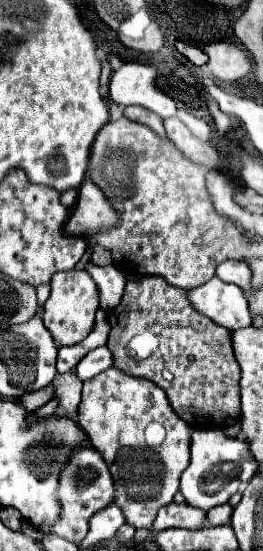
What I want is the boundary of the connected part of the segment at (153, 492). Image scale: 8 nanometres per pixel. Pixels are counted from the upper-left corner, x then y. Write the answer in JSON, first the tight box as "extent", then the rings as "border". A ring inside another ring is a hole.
{"extent":[77,366,191,528],"border":[[[115,366],[83,384],[77,420],[83,432],[87,432],[91,446],[109,466],[115,480],[115,504],[121,508],[127,524],[133,528],[151,526],[159,508],[173,502],[179,478],[189,466],[191,426],[175,414],[167,394],[157,384],[133,378]],[[161,430],[163,438],[155,440],[155,434]]]}

